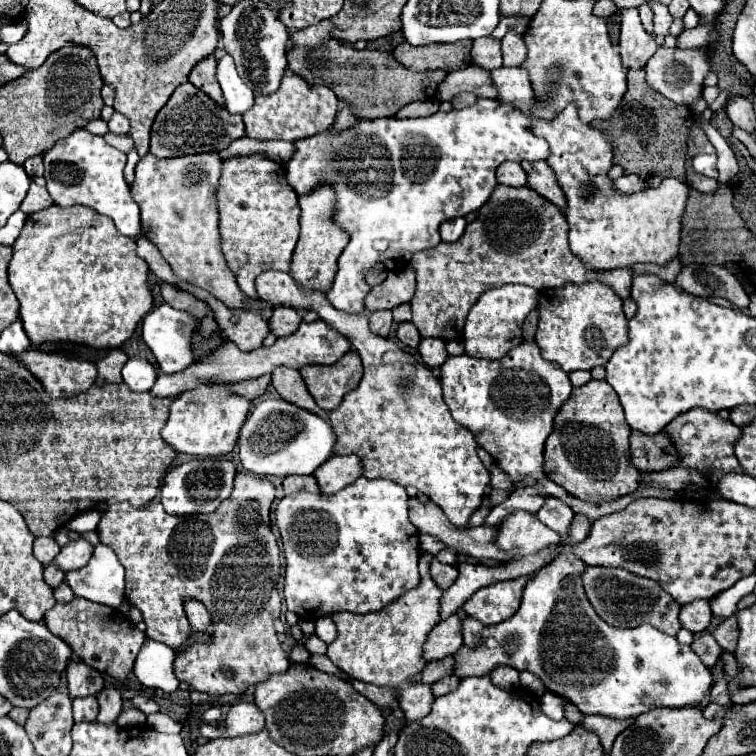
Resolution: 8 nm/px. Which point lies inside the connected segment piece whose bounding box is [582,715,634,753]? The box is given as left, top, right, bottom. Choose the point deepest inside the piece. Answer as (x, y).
(607, 729)

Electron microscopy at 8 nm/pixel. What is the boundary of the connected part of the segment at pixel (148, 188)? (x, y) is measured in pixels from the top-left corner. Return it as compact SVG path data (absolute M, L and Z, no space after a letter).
M148 153L142 157L136 165L136 181L132 185L132 197L140 205L142 213L142 235L158 247L162 257L180 279L206 289L228 309L248 309L262 313L266 303L250 299L240 291L234 273L228 269L220 249L216 207L220 171L222 161L218 153L200 153L172 159L158 159Z

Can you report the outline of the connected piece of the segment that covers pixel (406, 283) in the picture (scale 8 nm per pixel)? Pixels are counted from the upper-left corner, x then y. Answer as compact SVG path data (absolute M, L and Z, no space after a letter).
M404 269L400 273L388 273L386 281L372 287L366 295L366 309L370 313L382 309L394 309L402 303L408 303L416 289L416 277L412 269Z

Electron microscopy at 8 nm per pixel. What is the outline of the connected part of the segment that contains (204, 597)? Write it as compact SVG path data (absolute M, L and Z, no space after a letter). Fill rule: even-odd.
M238 473L234 489L226 501L210 515L172 517L160 503L146 507L130 507L130 503L110 505L98 523L98 537L110 545L126 569L126 601L142 611L146 623L146 635L154 641L162 641L174 651L180 649L192 635L190 623L184 613L184 599L198 599L206 605L214 633L208 643L196 643L186 653L176 655L178 681L186 681L190 687L210 695L244 693L250 685L266 681L274 673L282 673L290 667L286 653L276 637L274 621L280 617L280 595L276 583L280 579L280 549L270 529L270 505L274 501L274 485L254 473ZM238 517L258 517L256 523L242 523Z

